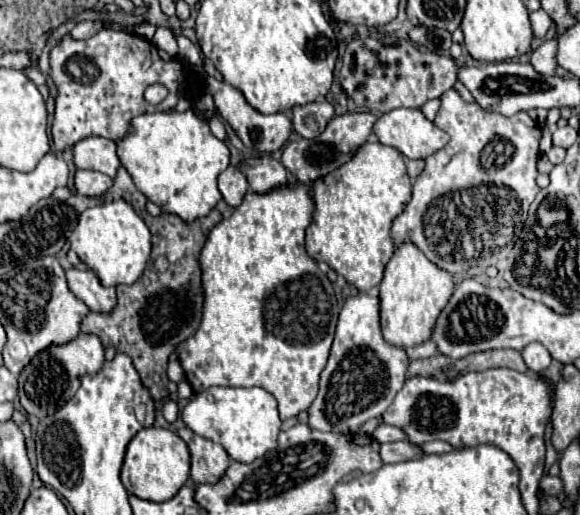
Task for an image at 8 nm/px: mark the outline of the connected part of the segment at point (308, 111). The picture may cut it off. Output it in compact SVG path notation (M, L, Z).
M326 100L310 102L310 104L294 108L292 124L302 138L316 138L328 126L332 116L334 116L334 106L330 102Z

